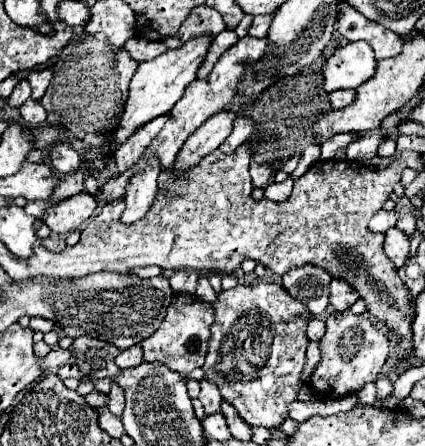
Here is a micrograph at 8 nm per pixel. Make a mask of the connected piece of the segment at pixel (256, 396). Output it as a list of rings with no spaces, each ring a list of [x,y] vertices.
[[[256,284],[256,286],[236,286],[232,290],[220,292],[214,306],[214,324],[212,336],[208,342],[208,354],[204,362],[204,380],[216,384],[222,392],[222,398],[232,404],[240,418],[250,426],[264,426],[278,430],[288,418],[288,404],[292,404],[304,386],[300,380],[306,364],[306,326],[314,318],[304,304],[292,300],[280,284]]]

